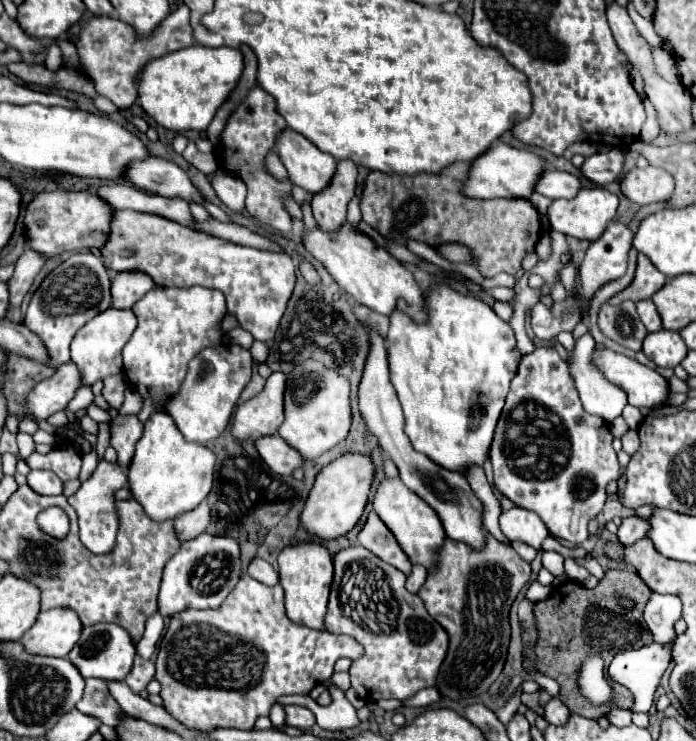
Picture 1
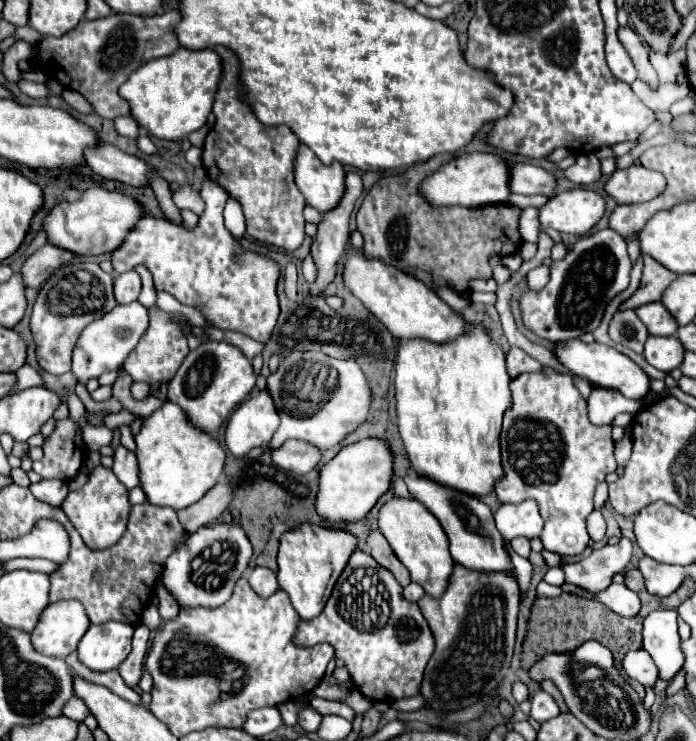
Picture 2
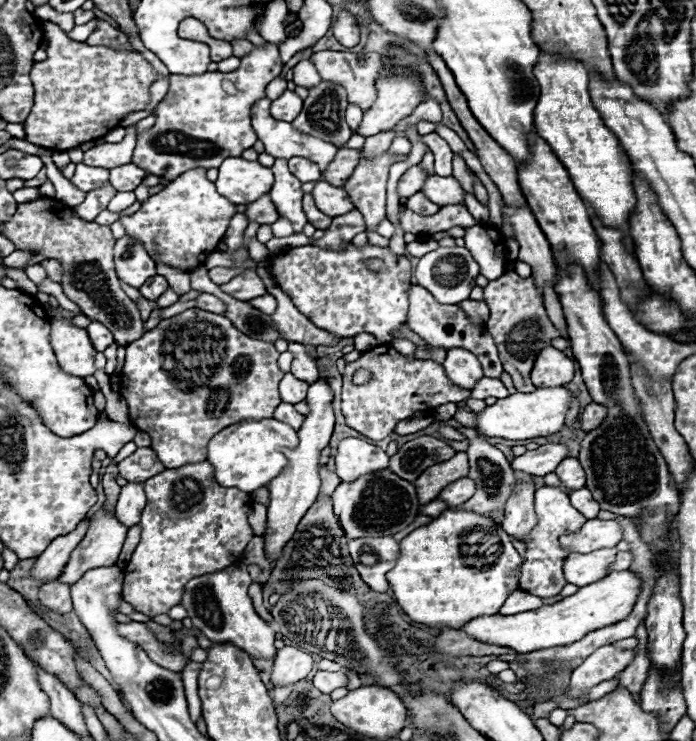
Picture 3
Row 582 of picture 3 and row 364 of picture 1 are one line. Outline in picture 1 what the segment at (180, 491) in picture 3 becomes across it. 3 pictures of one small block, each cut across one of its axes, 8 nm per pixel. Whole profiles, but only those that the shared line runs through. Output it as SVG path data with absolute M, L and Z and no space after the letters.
M160 286L138 300L132 310L138 318L138 328L124 346L124 374L130 386L136 386L144 398L138 420L146 422L156 412L156 406L164 406L166 400L178 392L192 356L196 356L202 348L220 344L220 320L226 314L226 300L222 292L204 286Z

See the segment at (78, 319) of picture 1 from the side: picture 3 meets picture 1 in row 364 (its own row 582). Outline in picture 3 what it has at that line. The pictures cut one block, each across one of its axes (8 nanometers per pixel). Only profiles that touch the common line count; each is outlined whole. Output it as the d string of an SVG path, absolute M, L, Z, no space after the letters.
M54 580L52 584L44 584L38 592L40 604L60 612L60 614L68 614L72 610L72 600L70 600L70 586L60 584L58 580Z

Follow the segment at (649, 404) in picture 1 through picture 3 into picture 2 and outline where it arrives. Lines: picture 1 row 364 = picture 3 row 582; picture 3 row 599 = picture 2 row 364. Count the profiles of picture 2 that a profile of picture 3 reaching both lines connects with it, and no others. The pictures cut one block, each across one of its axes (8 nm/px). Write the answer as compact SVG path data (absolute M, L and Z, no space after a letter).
M574 338L574 340L566 340L566 342L558 344L556 356L570 372L578 374L580 378L588 380L590 384L618 390L630 400L642 400L650 392L650 376L646 372L642 372L642 368L634 360L630 360L628 356L624 356L622 352L618 352L612 346L604 346L598 342L586 344L582 340Z

